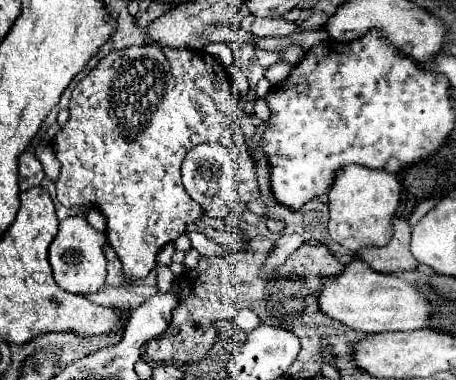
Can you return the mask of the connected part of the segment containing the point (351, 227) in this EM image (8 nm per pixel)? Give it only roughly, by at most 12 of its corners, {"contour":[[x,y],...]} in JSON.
{"contour":[[351,165],[329,191],[329,235],[353,251],[393,237],[401,183]]}

